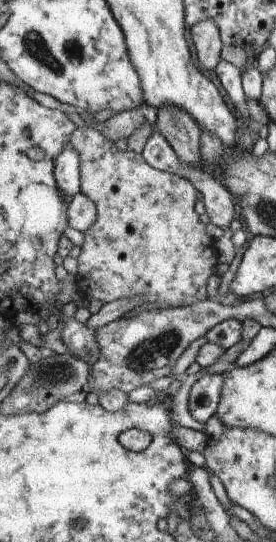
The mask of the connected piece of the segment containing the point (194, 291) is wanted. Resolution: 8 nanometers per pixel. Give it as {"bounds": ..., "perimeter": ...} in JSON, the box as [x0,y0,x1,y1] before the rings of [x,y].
{"bounds":[71,126,218,308],"perimeter":[[[91,126],[77,128],[71,137],[72,147],[81,159],[81,191],[97,205],[98,217],[87,229],[81,253],[77,258],[78,273],[74,275],[76,293],[74,299],[96,299],[102,305],[116,301],[139,298],[156,303],[166,301],[169,308],[191,306],[207,299],[208,279],[215,273],[218,254],[214,240],[208,236],[206,224],[196,213],[198,190],[184,176],[175,176],[152,168],[143,154],[128,148],[118,149],[115,141]]]}

